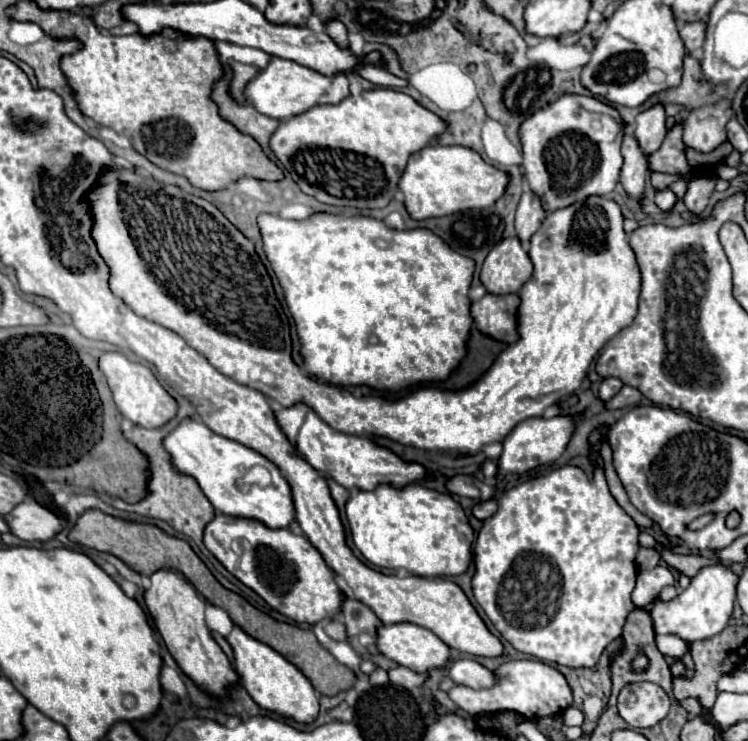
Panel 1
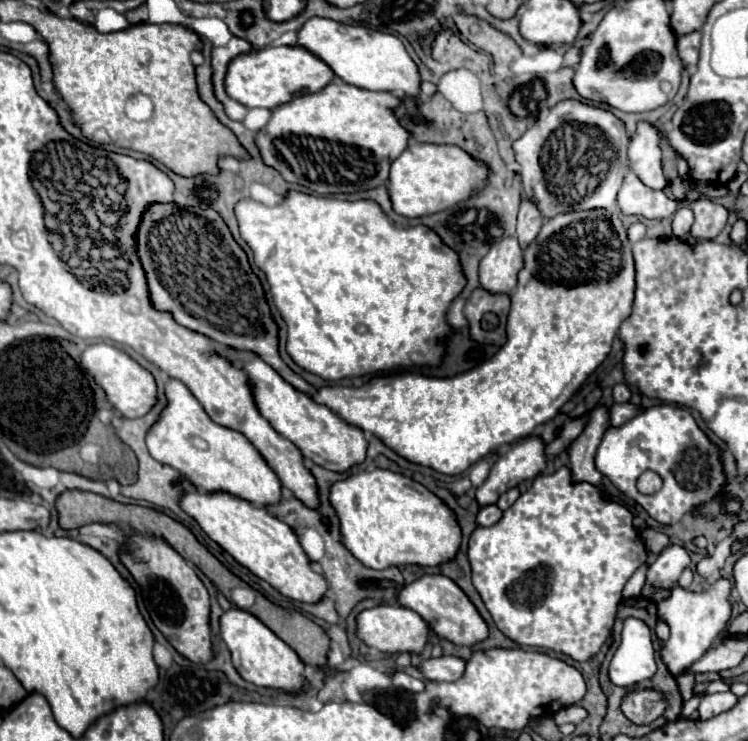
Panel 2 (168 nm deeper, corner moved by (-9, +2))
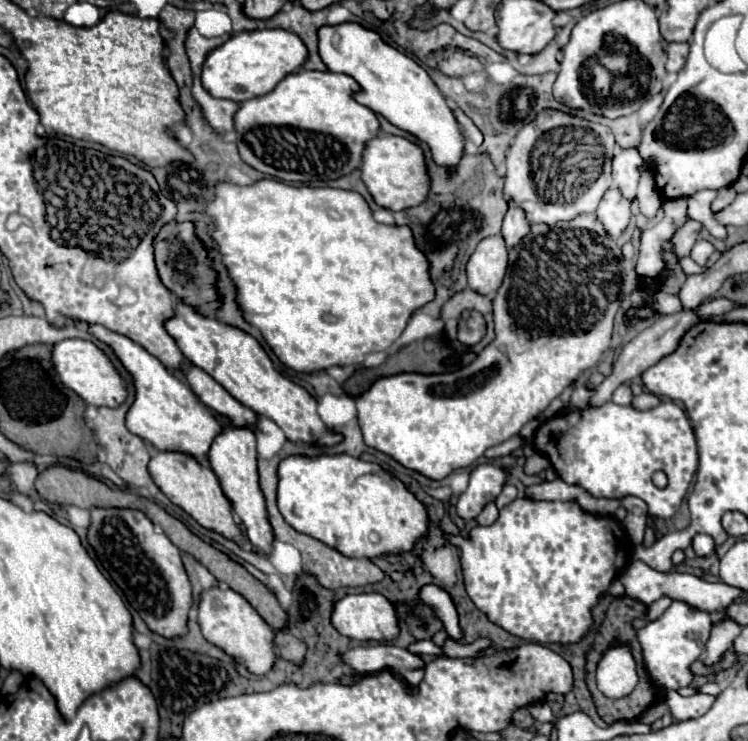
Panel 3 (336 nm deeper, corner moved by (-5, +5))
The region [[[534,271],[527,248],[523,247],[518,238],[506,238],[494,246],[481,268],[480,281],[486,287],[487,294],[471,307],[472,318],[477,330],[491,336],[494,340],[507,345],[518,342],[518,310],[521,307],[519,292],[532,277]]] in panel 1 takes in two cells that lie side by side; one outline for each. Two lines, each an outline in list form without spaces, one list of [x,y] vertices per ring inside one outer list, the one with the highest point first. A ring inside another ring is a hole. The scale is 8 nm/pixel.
[[[506,238],[494,246],[481,268],[480,281],[487,293],[519,294],[534,271],[527,248],[518,238]]]
[[[485,294],[471,307],[477,330],[507,345],[518,342],[518,310],[521,307],[519,294]]]

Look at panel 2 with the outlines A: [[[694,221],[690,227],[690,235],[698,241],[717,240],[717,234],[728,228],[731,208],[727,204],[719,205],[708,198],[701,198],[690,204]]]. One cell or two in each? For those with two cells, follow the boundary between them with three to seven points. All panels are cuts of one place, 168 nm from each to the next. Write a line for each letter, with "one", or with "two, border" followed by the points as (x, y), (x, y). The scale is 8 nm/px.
A: one

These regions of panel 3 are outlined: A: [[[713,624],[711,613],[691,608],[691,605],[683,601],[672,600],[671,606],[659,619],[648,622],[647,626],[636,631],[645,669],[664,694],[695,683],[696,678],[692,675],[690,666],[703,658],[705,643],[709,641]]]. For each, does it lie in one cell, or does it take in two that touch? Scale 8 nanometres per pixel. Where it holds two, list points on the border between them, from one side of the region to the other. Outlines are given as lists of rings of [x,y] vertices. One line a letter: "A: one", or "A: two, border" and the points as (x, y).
A: one

